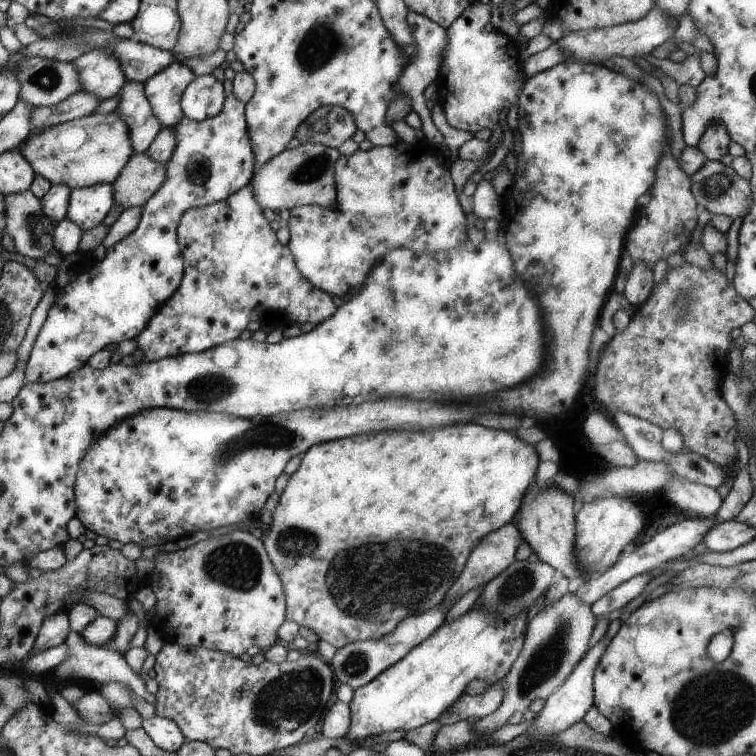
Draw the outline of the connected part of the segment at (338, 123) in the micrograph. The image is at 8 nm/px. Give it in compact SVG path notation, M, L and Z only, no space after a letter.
M321 106L304 119L295 137L302 143L320 143L338 149L357 129L354 117L343 106Z

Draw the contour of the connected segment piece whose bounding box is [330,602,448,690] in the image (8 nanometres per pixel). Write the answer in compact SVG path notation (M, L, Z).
M443 602L434 608L419 615L406 617L392 633L375 640L356 641L338 649L331 659L339 682L348 684L353 690L364 686L368 681L375 679L381 672L402 660L410 650L426 640L440 625L445 622L447 610Z

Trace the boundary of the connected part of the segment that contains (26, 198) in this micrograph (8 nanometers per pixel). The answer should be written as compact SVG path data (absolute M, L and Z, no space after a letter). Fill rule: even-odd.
M30 189L5 196L5 218L5 228L22 256L44 261L48 252L56 251L53 234L57 222L44 214L41 199Z

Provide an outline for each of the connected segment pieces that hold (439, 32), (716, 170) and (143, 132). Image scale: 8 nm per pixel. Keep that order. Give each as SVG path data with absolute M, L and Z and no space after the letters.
M407 11L407 24L413 34L415 45L417 46L417 53L409 62L406 69L401 74L400 80L397 82L396 90L402 92L404 95L409 95L411 98L411 105L415 112L419 114L423 124L423 132L425 140L430 147L441 146L443 144L444 135L440 129L434 125L431 117L431 110L426 105L426 98L424 96L424 89L432 81L439 81L439 70L441 62L443 61L443 52L448 42L447 32L445 28L430 20L427 16L418 14L416 11Z
M707 160L691 178L693 193L697 197L699 208L706 208L712 214L724 214L734 220L738 216L745 215L753 203L750 181L742 178L734 167L726 166L721 161Z
M126 80L118 93L120 101L114 112L130 126L135 152L144 153L164 128L145 93L145 83Z

